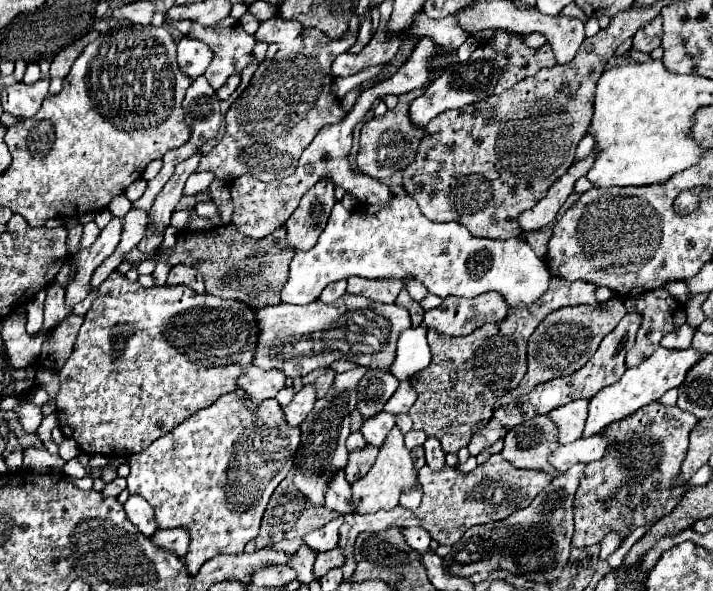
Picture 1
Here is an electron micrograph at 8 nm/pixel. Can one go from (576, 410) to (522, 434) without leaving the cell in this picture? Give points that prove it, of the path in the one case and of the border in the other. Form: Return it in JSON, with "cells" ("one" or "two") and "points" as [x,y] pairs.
{"cells":"two","points":[[546,415],[549,419],[552,419],[553,423],[557,426],[557,441],[559,442],[560,446]]}

